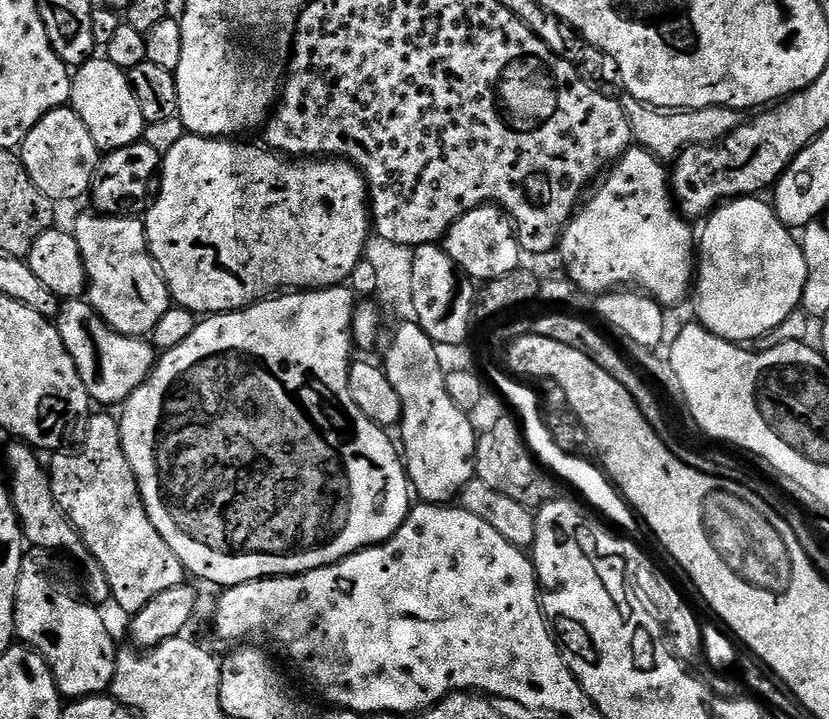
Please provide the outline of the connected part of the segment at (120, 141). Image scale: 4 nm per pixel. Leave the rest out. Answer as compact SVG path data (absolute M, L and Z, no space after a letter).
M89 58L75 69L70 107L82 122L86 122L86 130L90 130L90 138L94 138L101 153L141 143L146 125L142 110L138 110L138 98L134 98L127 71L114 66L114 62L106 58L96 59Z

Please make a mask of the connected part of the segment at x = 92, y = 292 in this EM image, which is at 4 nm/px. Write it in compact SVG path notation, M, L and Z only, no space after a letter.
M132 214L91 215L78 217L74 227L78 250L82 250L82 262L88 275L86 299L115 332L123 336L147 337L154 326L158 326L158 318L166 314L170 297L168 284L148 250L144 221Z

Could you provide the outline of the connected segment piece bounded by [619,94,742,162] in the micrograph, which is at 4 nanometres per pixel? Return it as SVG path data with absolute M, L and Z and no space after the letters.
M627 94L621 95L619 102L630 122L633 141L661 162L675 161L693 144L714 144L729 136L742 123L741 113L734 108L657 110Z

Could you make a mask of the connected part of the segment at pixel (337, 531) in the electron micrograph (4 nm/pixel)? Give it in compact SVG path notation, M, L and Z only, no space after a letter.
M348 286L292 290L287 294L276 294L271 298L265 298L257 303L250 304L248 307L240 309L239 312L222 312L209 315L197 323L194 334L190 334L190 338L186 338L186 342L182 342L182 346L174 346L174 350L163 353L157 359L156 366L152 369L148 379L142 382L142 386L138 386L138 390L134 390L134 394L130 394L130 398L125 400L119 409L118 419L120 422L122 450L134 470L134 478L140 487L140 497L146 506L146 514L150 518L150 522L154 522L154 530L158 530L158 534L162 534L162 538L166 538L166 546L170 546L170 550L174 550L174 554L178 554L178 558L191 575L193 572L198 579L205 580L208 584L217 584L217 589L233 588L251 580L267 580L278 576L299 576L315 568L324 568L327 564L338 564L341 560L352 556L355 552L360 552L363 548L371 548L373 544L382 544L385 540L389 540L400 529L404 519L408 517L410 511L410 503L408 504L410 485L408 483L408 473L404 470L401 453L398 451L393 437L391 440L388 437L391 435L385 429L380 428L374 422L370 422L370 418L366 418L366 414L362 414L362 410L358 410L358 406L354 406L354 398L350 398L348 365L354 356L352 342L354 299L352 300L352 296L354 297L353 289Z

